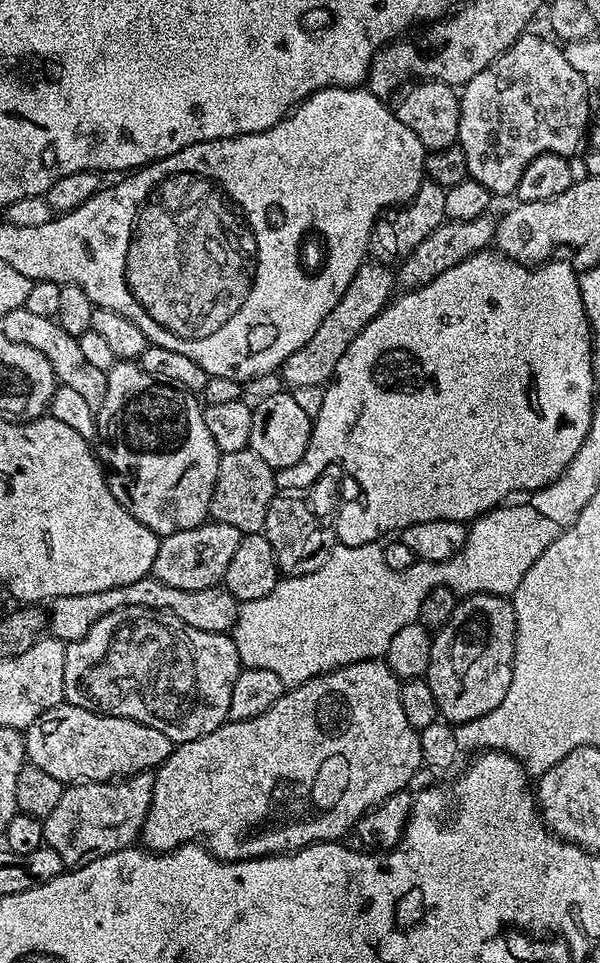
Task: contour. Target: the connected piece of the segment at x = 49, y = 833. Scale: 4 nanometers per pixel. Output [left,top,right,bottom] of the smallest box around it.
[43,772,153,866]

